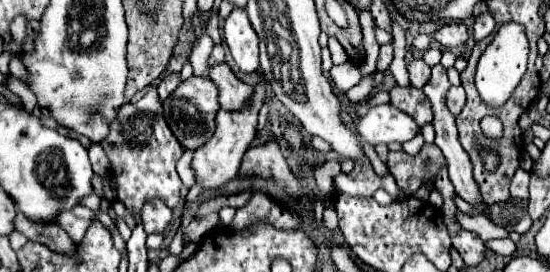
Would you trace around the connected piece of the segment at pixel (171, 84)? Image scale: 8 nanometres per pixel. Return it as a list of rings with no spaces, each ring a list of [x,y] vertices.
[[[173,73],[171,77],[167,77],[167,79],[161,79],[161,85],[159,85],[159,89],[157,89],[157,93],[159,93],[159,99],[167,99],[169,97],[169,93],[175,89],[179,85],[179,73]]]

